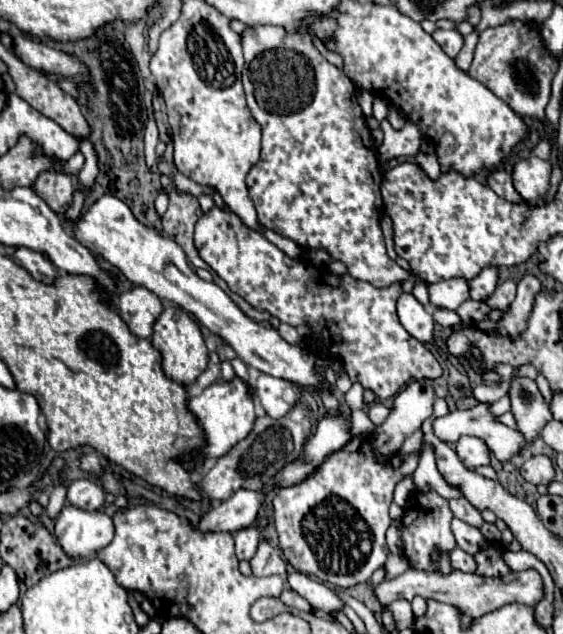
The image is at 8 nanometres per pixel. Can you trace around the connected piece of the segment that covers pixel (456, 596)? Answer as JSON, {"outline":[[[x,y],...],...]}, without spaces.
{"outline":[[[409,568],[405,574],[377,584],[373,588],[373,594],[381,604],[389,604],[397,598],[413,600],[413,596],[433,598],[433,600],[457,606],[461,612],[465,612],[471,618],[481,618],[483,614],[493,612],[511,602],[535,606],[543,598],[543,580],[537,570],[511,572],[509,576],[501,576],[501,578],[481,578],[477,574],[467,574],[467,572],[459,572],[459,570],[453,570],[453,572],[449,572],[449,576],[445,576],[441,572],[421,572],[421,570]]]}

